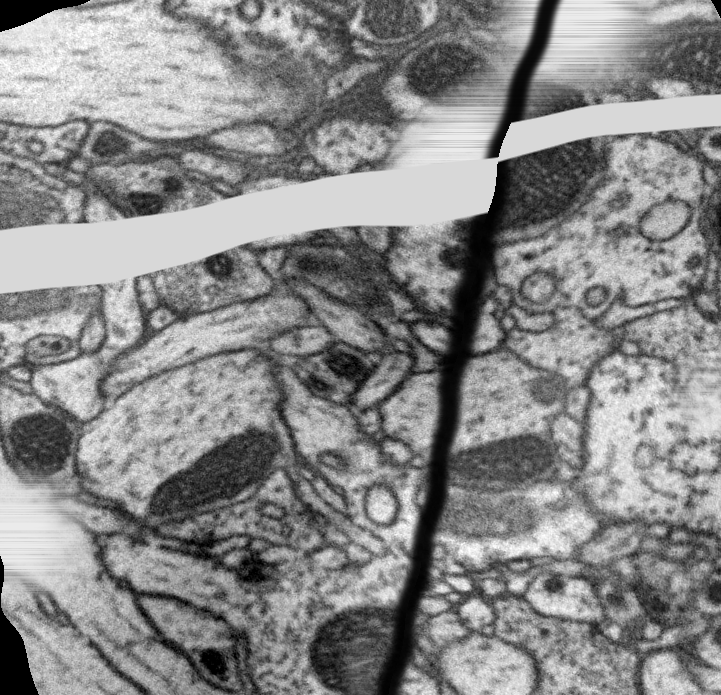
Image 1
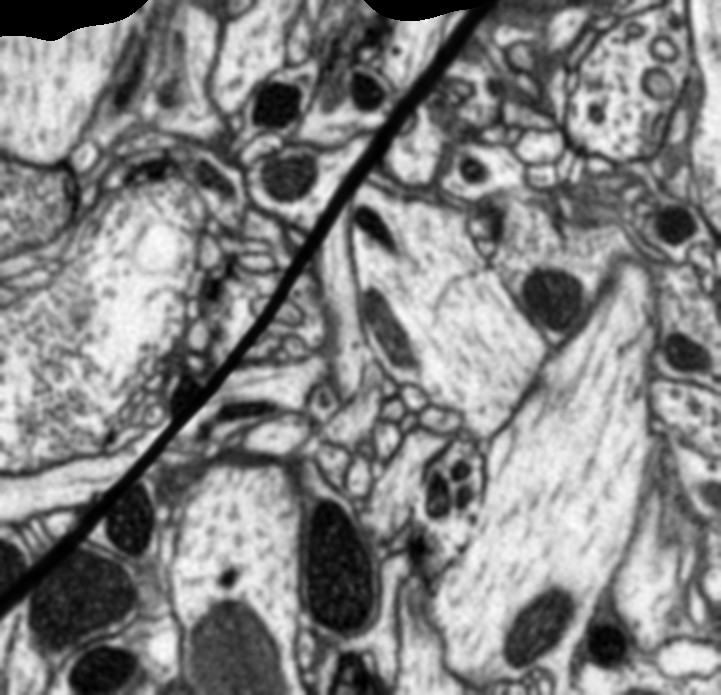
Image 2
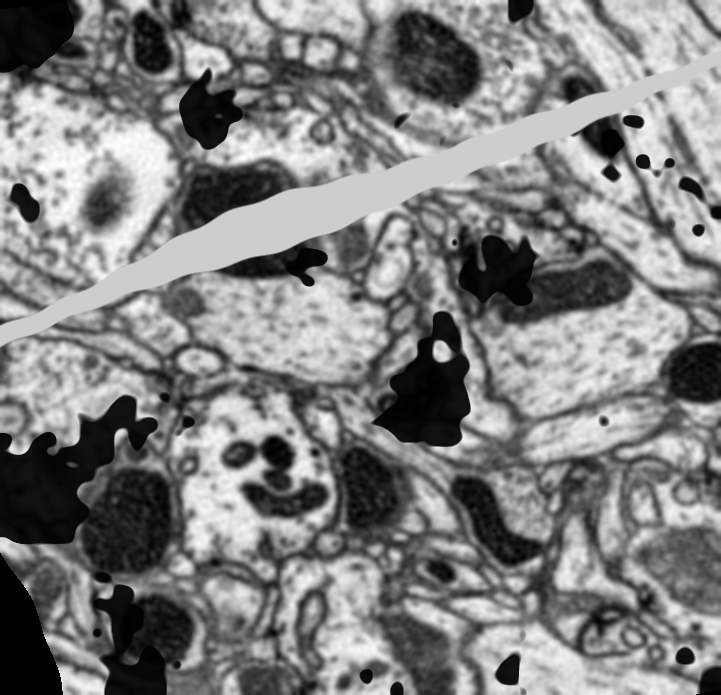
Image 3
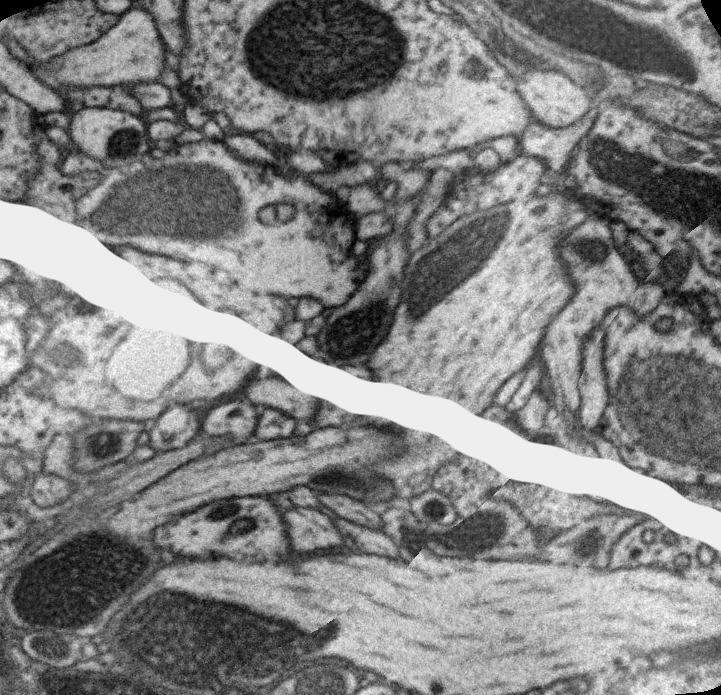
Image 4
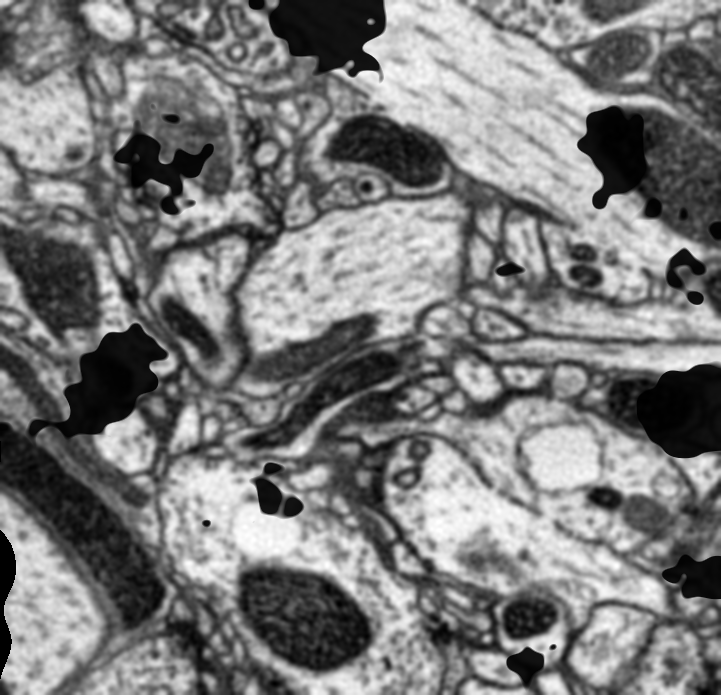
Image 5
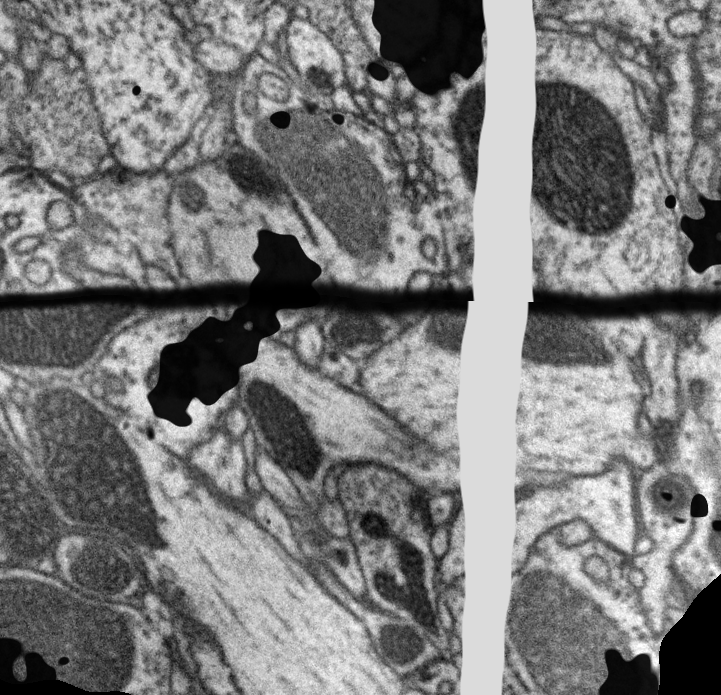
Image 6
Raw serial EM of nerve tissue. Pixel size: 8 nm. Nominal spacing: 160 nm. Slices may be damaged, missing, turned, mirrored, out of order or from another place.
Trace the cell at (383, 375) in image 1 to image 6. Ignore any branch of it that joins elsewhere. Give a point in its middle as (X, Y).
(286, 316)

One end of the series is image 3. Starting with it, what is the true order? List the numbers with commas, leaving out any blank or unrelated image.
3, 1, 6, 4, 5, 2

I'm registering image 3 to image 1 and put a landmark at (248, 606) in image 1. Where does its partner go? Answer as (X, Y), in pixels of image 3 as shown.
(549, 174)

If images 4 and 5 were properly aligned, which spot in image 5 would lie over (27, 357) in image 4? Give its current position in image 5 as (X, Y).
(658, 516)

